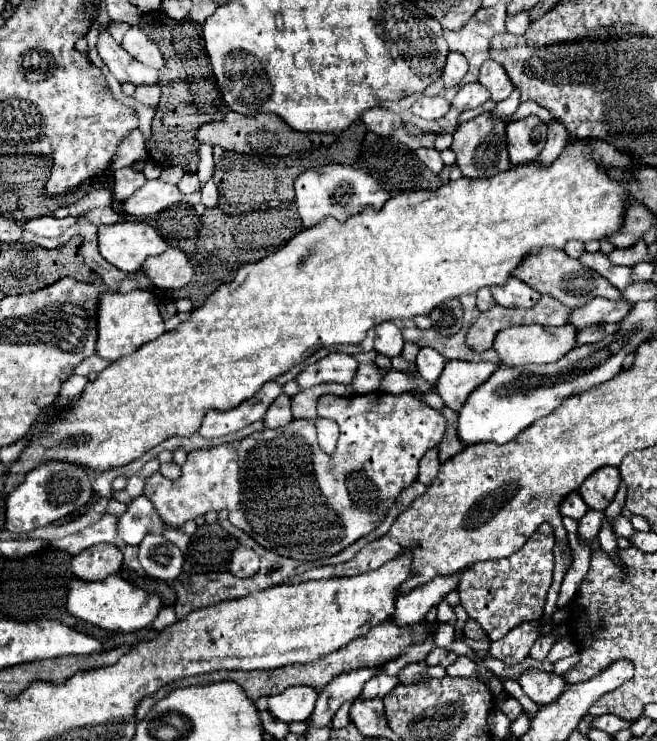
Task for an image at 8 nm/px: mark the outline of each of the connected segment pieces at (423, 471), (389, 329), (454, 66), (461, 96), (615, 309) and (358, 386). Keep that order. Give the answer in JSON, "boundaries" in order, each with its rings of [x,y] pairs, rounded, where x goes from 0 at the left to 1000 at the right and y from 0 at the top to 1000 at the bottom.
{"boundaries":[[[[665,605],[650,607],[647,615],[644,615],[641,623],[638,623],[638,642],[635,642],[635,648],[644,650],[647,656],[653,656],[653,653],[659,650],[659,645],[665,642],[668,629],[671,629],[671,623],[668,623],[668,618],[665,618]]],[[[583,435],[571,443],[571,472],[583,480],[592,480],[592,483],[601,483],[610,478],[613,472],[613,453],[610,453],[610,445],[598,437],[598,435]]],[[[686,70],[680,76],[680,86],[677,86],[677,94],[674,94],[674,111],[677,111],[677,119],[689,119],[689,116],[699,116],[705,103],[711,100],[711,81],[702,70]]],[[[720,111],[720,113],[708,113],[699,119],[696,130],[689,132],[689,143],[699,148],[717,148],[717,146],[735,143],[744,132],[747,132],[744,121],[732,116],[729,111]]],[[[906,402],[896,410],[875,416],[869,424],[869,435],[881,440],[884,445],[893,443],[893,437],[912,437],[912,435],[942,435],[948,426],[960,421],[963,410],[954,405],[921,405],[921,402]]],[[[553,489],[543,499],[537,526],[543,532],[562,532],[562,529],[577,526],[577,516],[580,516],[580,505],[577,505],[577,497],[571,494],[571,489]]]]}

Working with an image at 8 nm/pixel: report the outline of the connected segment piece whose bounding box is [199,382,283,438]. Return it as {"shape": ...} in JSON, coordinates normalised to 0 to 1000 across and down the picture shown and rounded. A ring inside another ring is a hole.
{"shape":[[[406,516],[385,537],[364,545],[361,551],[346,553],[339,559],[315,559],[315,564],[309,567],[309,575],[303,580],[306,591],[346,588],[346,586],[355,586],[355,583],[397,567],[400,559],[406,556],[406,551],[416,545],[416,540],[428,532],[431,532],[428,518]]]}

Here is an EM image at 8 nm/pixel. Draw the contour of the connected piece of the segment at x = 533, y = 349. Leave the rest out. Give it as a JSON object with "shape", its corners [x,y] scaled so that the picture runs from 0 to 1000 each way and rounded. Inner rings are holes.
{"shape":[[[872,437],[863,440],[781,440],[778,445],[769,445],[753,456],[753,472],[766,483],[766,491],[772,494],[802,494],[802,491],[833,491],[848,489],[863,475],[869,475],[878,467],[878,451],[881,445]]]}

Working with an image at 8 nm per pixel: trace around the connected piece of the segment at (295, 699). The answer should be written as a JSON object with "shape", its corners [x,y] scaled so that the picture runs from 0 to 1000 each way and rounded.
{"shape":[[[443,926],[428,937],[412,939],[409,961],[428,974],[464,974],[482,947],[482,931],[470,926]]]}

